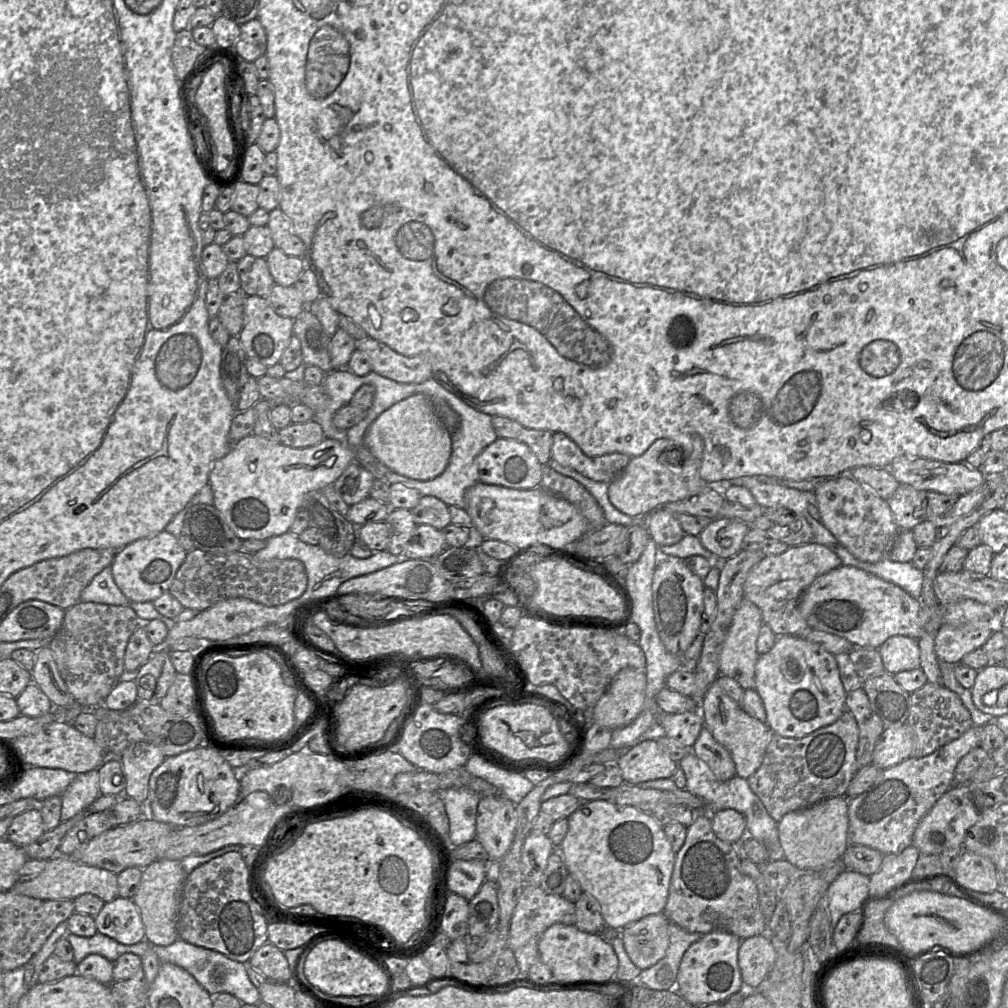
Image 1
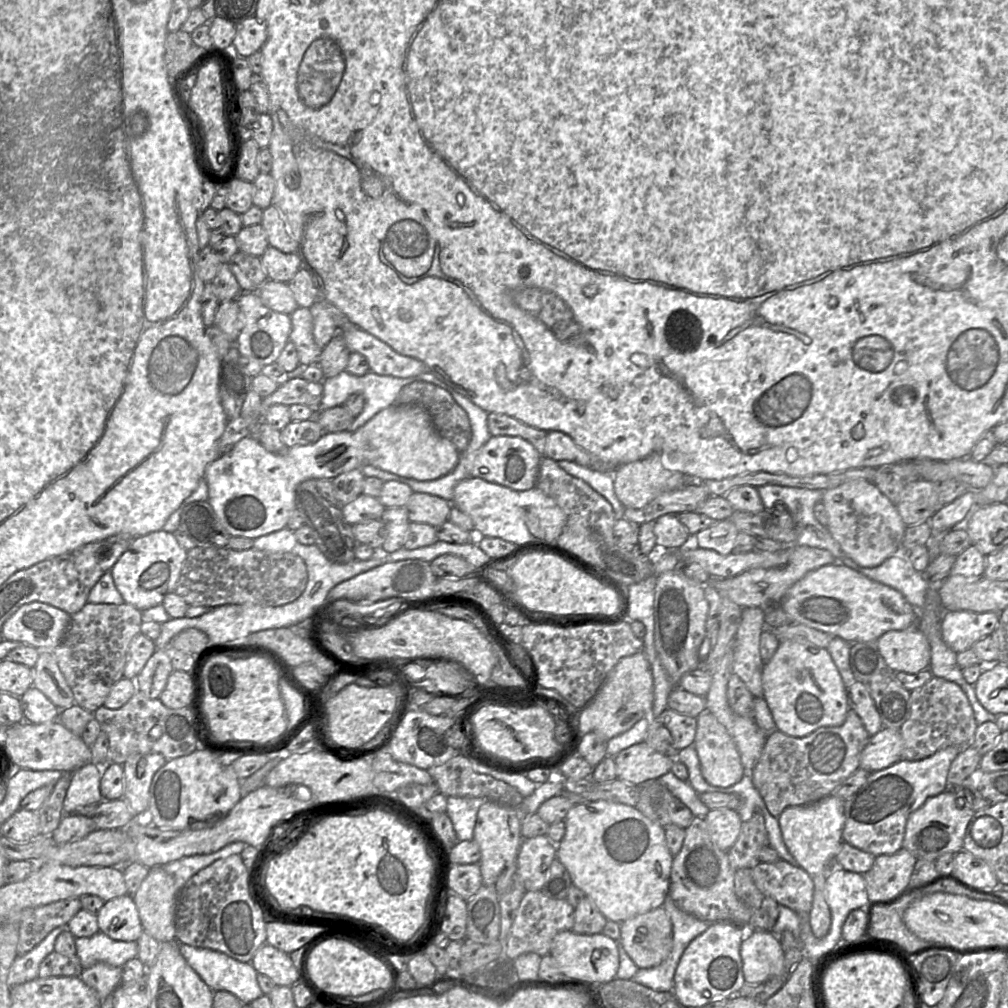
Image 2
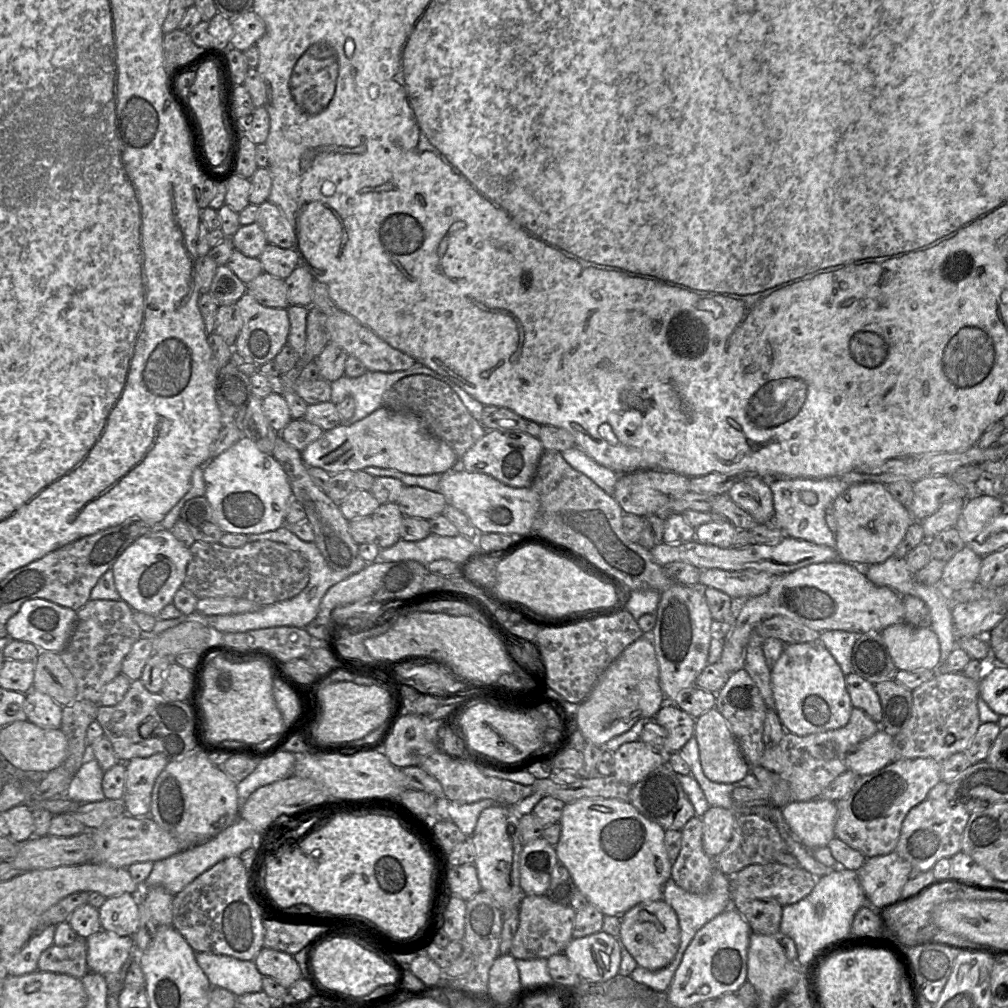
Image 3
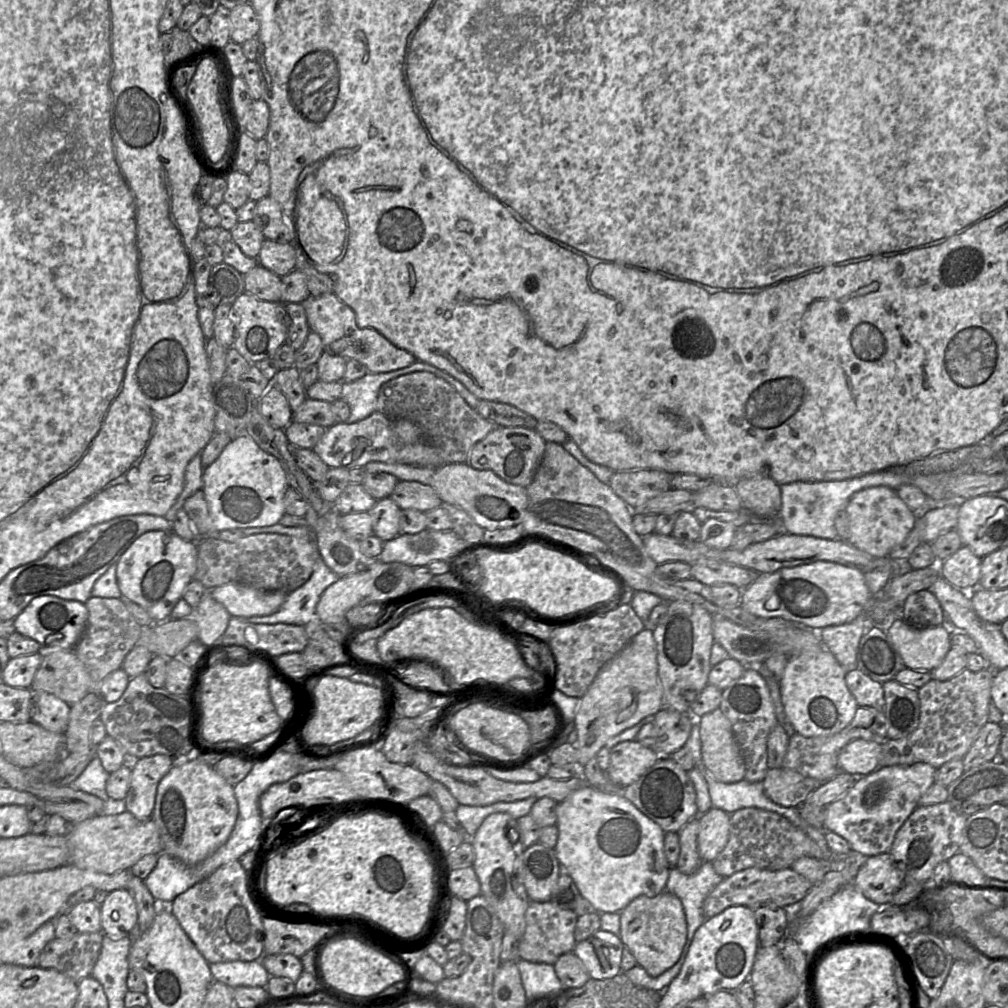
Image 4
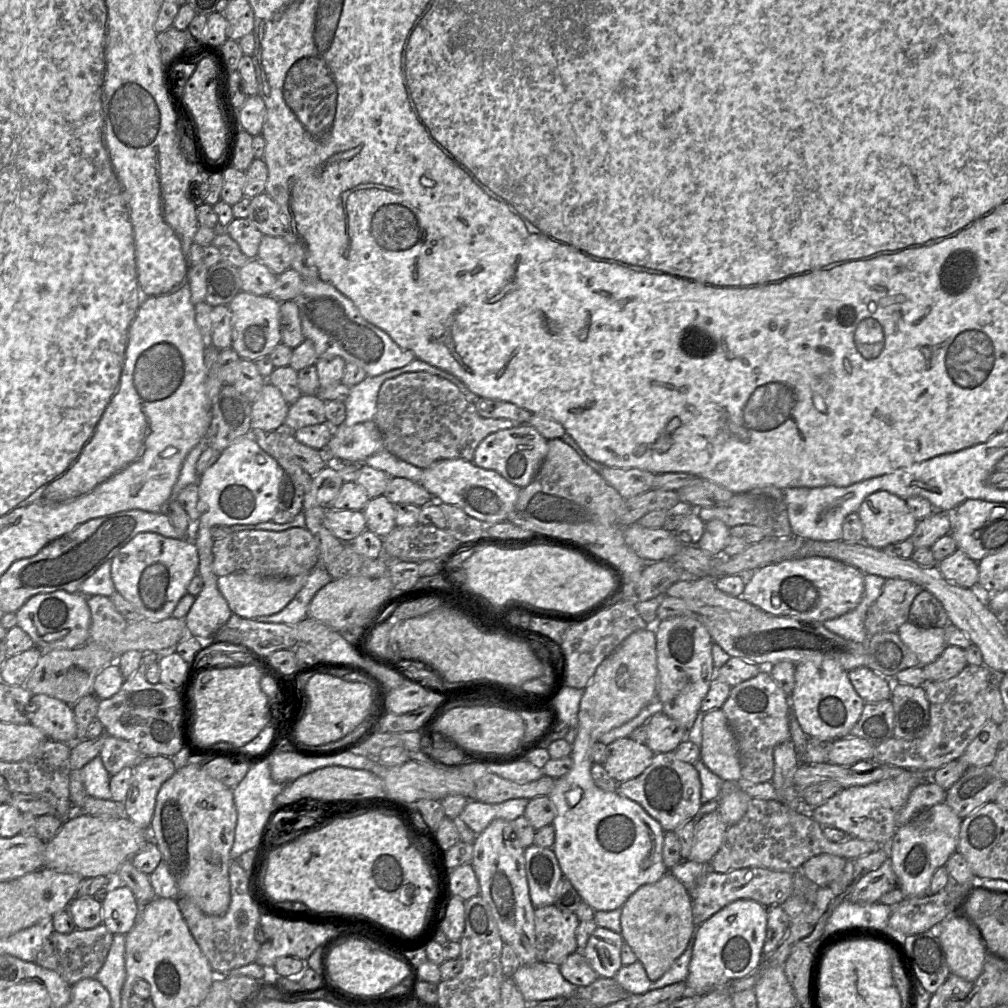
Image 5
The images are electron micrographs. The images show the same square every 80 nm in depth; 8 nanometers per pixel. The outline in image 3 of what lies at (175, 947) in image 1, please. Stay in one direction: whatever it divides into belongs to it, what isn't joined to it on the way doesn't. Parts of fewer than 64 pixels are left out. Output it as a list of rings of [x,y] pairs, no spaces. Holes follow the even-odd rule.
[[[196,952],[195,958],[212,987],[225,988],[237,997],[262,991],[263,975],[254,961],[206,952]]]

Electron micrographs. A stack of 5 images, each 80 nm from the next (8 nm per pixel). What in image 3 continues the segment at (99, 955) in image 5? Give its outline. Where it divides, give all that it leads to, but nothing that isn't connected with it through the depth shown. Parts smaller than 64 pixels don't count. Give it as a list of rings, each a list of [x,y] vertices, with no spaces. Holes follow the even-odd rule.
[[[77,936],[76,941],[67,946],[51,945],[41,954],[38,970],[82,979],[89,972],[86,938]]]

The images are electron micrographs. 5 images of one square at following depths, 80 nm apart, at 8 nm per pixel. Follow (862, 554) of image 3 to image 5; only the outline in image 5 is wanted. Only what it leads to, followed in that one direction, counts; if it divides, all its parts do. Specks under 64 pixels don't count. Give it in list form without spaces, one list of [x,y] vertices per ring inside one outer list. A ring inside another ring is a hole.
[[[887,491],[867,496],[857,511],[862,525],[862,542],[876,549],[909,539],[918,520],[906,502]]]

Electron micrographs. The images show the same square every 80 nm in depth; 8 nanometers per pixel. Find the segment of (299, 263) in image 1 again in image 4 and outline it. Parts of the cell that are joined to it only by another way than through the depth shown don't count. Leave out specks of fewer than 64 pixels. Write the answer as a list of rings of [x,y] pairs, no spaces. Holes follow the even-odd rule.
[[[264,239],[257,260],[262,267],[283,277],[297,268],[297,249],[292,243]]]

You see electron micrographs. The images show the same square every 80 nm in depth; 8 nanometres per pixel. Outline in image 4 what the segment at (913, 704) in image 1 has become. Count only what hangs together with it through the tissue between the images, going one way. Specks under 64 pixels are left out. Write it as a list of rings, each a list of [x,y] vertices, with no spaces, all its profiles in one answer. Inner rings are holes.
[[[991,667],[972,672],[964,669],[956,676],[939,681],[930,679],[917,689],[920,703],[918,727],[907,737],[882,743],[881,767],[912,765],[918,762],[938,769],[953,759],[962,759],[989,721],[991,685],[995,670]]]

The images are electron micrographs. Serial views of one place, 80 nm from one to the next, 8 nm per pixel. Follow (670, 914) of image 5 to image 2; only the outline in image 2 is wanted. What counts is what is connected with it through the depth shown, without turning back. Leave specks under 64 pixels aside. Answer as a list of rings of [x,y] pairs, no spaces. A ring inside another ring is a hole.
[[[663,906],[620,923],[620,940],[638,968],[660,965],[673,946],[671,919]]]

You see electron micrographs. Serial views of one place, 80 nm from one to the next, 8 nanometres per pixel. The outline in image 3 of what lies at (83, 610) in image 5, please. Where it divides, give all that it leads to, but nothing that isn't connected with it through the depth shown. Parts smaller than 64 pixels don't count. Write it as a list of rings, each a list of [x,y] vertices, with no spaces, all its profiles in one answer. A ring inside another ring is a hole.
[[[36,598],[25,601],[5,624],[11,640],[34,644],[41,651],[61,653],[68,645],[77,621],[77,611],[52,601]]]

